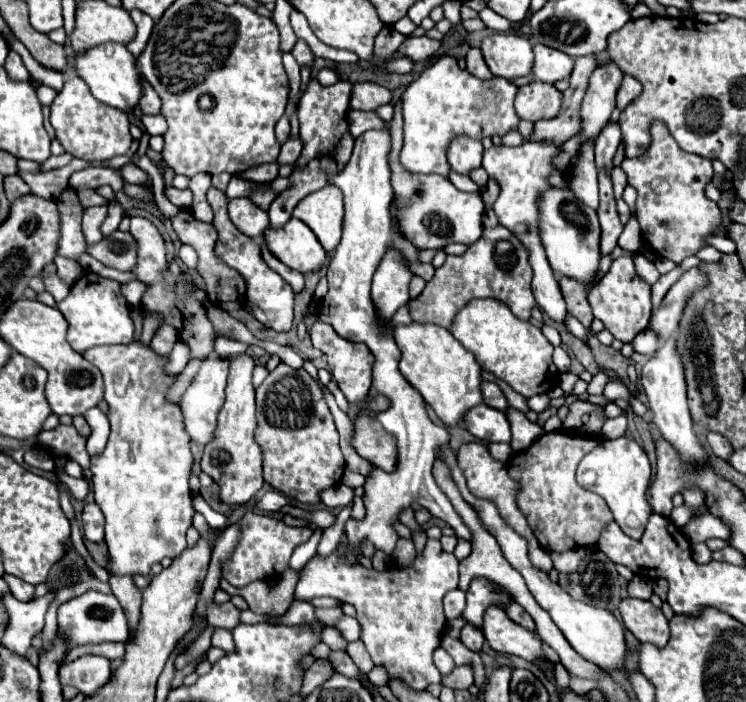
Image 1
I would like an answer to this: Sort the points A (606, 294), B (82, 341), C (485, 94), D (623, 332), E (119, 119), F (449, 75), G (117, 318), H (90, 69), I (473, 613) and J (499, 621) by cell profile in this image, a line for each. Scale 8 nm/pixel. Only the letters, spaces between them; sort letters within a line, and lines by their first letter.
A D
B G
C F
E
H
I
J

